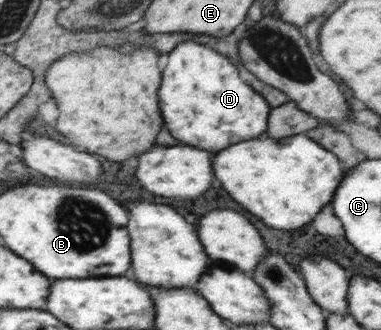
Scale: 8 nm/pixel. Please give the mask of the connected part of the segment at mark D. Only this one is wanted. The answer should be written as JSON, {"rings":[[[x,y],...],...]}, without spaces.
{"rings":[[[183,42],[169,56],[171,58],[165,68],[165,86],[161,86],[161,110],[165,110],[165,128],[173,138],[185,142],[187,146],[201,146],[201,150],[219,152],[231,144],[266,135],[272,108],[250,84],[245,84],[239,78],[239,72],[229,58],[213,50],[207,43],[197,42]]]}

